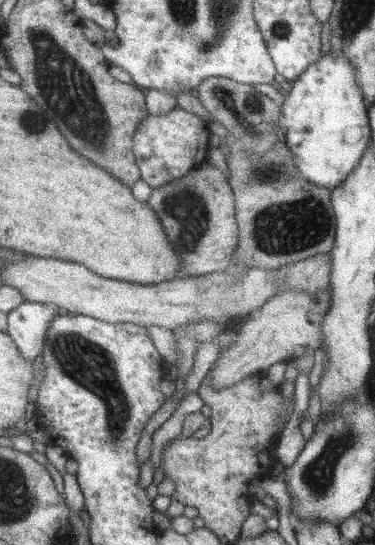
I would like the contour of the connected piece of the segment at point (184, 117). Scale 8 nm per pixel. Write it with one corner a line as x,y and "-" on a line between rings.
176,106
166,114
149,114
134,133
133,151
141,178
154,190
188,174
207,160
211,130
205,120

